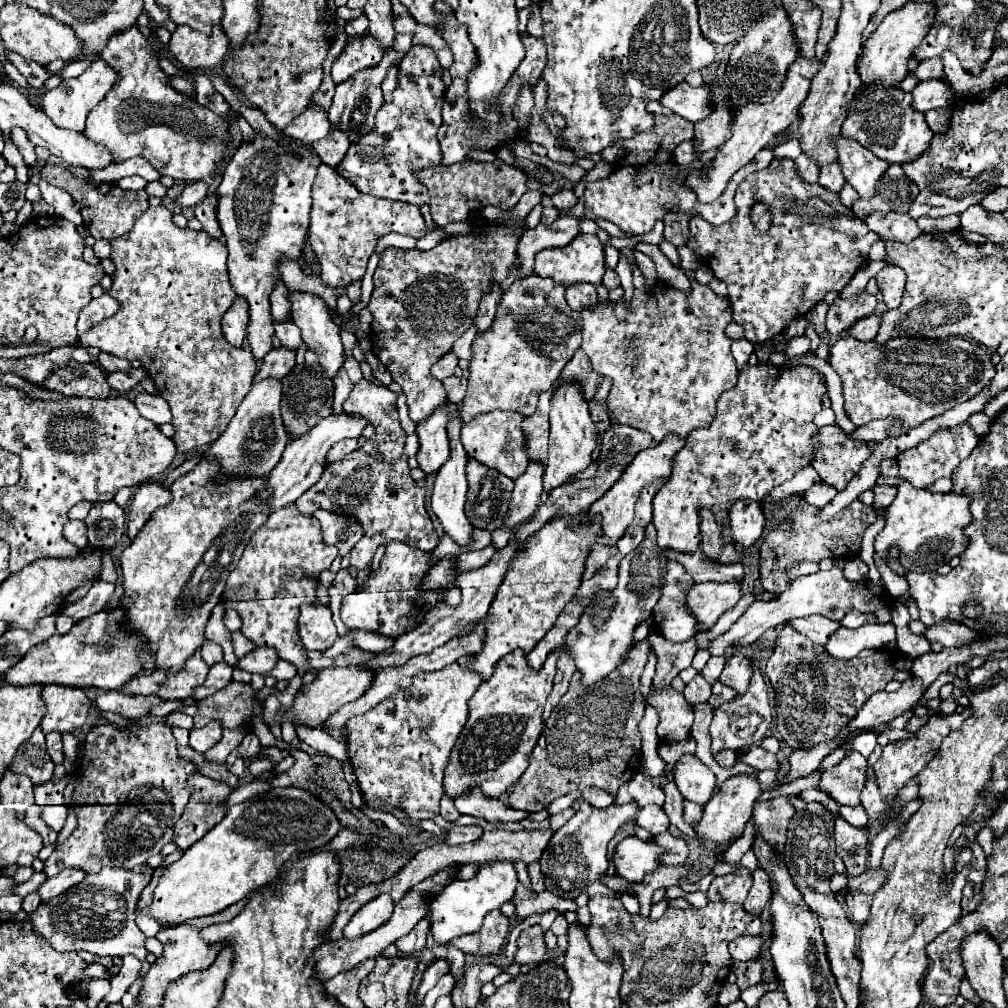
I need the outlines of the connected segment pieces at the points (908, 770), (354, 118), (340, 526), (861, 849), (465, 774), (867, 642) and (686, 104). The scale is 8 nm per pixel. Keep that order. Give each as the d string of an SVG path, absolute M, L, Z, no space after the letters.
M966 708L962 713L954 713L951 716L932 714L928 718L928 722L924 726L920 726L916 736L884 746L884 752L882 752L880 760L872 766L874 774L876 774L876 784L880 788L880 794L886 796L886 798L892 798L892 794L898 794L898 790L902 786L906 786L906 782L912 780L922 770L922 766L926 766L926 762L930 762L930 758L934 758L934 750L938 750L942 740L950 732L958 730L962 722L971 715L972 711L969 708Z
M394 34L394 44L384 52L384 58L380 60L378 66L368 68L368 70L360 70L350 80L346 80L346 82L336 86L336 94L334 94L334 102L332 102L330 110L328 110L328 118L330 118L332 126L334 126L334 122L338 122L342 126L342 130L346 130L350 142L356 142L362 134L372 130L376 112L384 104L380 84L386 78L388 70L392 66L398 66L410 48L412 48L412 34Z
M316 510L314 516L320 520L324 542L334 544L340 556L346 556L354 548L354 544L362 538L362 526L352 516L344 516L328 510Z
M836 818L836 856L842 858L852 876L866 870L868 858L868 828L854 828L844 818Z
M514 650L514 654L508 654L506 658L502 658L498 662L490 680L480 684L480 688L474 694L474 696L480 696L480 702L470 704L468 722L466 722L462 734L458 736L458 742L452 748L450 764L444 774L444 792L448 798L456 800L458 796L466 794L474 786L480 788L486 798L500 798L524 774L528 756L534 750L540 732L544 730L542 712L544 712L546 698L552 692L552 678L556 674L556 660L558 660L558 650L554 654L550 654L550 658L546 660L546 666L536 672L536 670L528 670L526 654L522 654L522 650Z
M864 624L864 628L856 629L840 626L824 646L824 650L838 660L850 660L866 648L896 648L894 624Z
M682 82L674 86L674 90L666 94L666 98L662 98L662 106L674 110L688 122L700 122L702 118L710 116L714 108L714 100L712 100L712 92L706 86L692 88L690 84Z

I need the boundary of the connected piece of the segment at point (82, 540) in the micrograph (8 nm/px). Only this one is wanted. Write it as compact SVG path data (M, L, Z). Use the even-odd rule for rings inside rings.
M70 520L66 522L64 530L62 530L62 536L72 542L74 546L78 548L86 548L88 542L86 542L86 528L82 526L82 520Z

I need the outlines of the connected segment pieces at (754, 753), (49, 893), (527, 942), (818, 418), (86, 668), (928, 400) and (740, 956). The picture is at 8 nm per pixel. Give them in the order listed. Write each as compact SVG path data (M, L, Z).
M752 746L746 754L740 754L738 760L752 766L752 768L756 768L756 770L774 770L774 772L778 770L776 754L770 754L760 746Z
M66 868L62 872L58 872L56 876L48 878L40 888L38 888L38 894L42 896L42 900L48 900L48 898L54 898L62 892L66 892L70 886L76 886L78 882L82 882L86 876L86 872L82 868Z
M532 926L528 930L522 930L516 944L518 944L518 950L514 954L514 962L518 966L540 964L544 960L546 946L544 946L544 932L540 930L540 926Z
M832 408L823 409L814 417L814 424L818 427L824 427L835 423L835 413Z
M114 608L114 610L102 610L102 612L96 612L88 618L82 618L80 622L76 622L72 626L70 632L58 636L50 636L46 642L42 644L36 644L32 646L26 656L6 672L6 684L18 684L18 686L26 686L26 684L64 684L64 686L96 686L100 690L118 690L122 688L130 678L134 678L136 674L140 672L152 672L156 668L154 664L154 656L152 654L138 654L138 648L140 648L140 642L136 638L136 634L126 634L122 632L122 622L126 620L126 612L124 608Z
M838 338L836 344L830 348L830 366L836 370L836 374L842 380L844 397L844 410L854 426L866 424L876 418L894 418L900 422L900 426L894 426L888 430L888 438L898 438L904 434L904 430L916 428L918 424L944 414L946 410L954 408L956 404L962 404L986 388L996 370L992 364L992 354L982 344L972 344L966 338L892 338L890 342L884 342L878 346L876 342L860 342L854 338Z
M742 936L736 938L734 942L730 942L730 954L734 960L756 960L760 956L760 948L762 948L762 938L760 936Z

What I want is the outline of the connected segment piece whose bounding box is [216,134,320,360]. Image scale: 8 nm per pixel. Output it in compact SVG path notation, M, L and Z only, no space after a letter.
M256 134L254 142L242 142L224 170L224 180L218 186L217 218L222 236L228 246L228 270L230 282L236 294L244 296L250 306L248 342L256 360L262 360L272 350L272 316L270 316L270 290L280 278L278 260L288 256L298 260L306 242L306 230L310 224L312 184L318 170L318 158L310 150L294 146L284 138L300 158L286 154L274 140Z

